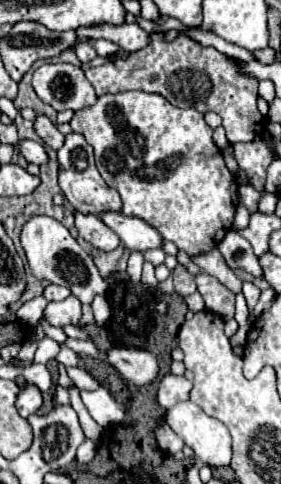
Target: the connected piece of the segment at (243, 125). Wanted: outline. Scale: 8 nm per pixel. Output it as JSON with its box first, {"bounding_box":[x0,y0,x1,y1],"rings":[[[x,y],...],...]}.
{"bounding_box":[85,32,265,144],"rings":[[[151,32],[149,40],[151,42],[145,48],[127,52],[125,58],[123,52],[109,54],[105,64],[85,72],[97,96],[141,90],[161,94],[177,108],[195,108],[201,114],[217,112],[223,118],[223,128],[231,144],[251,142],[263,132],[265,118],[257,110],[259,80],[243,76],[243,64],[237,58],[231,58],[213,46],[201,46],[185,34],[179,34],[175,40],[167,42],[165,32]]]}

